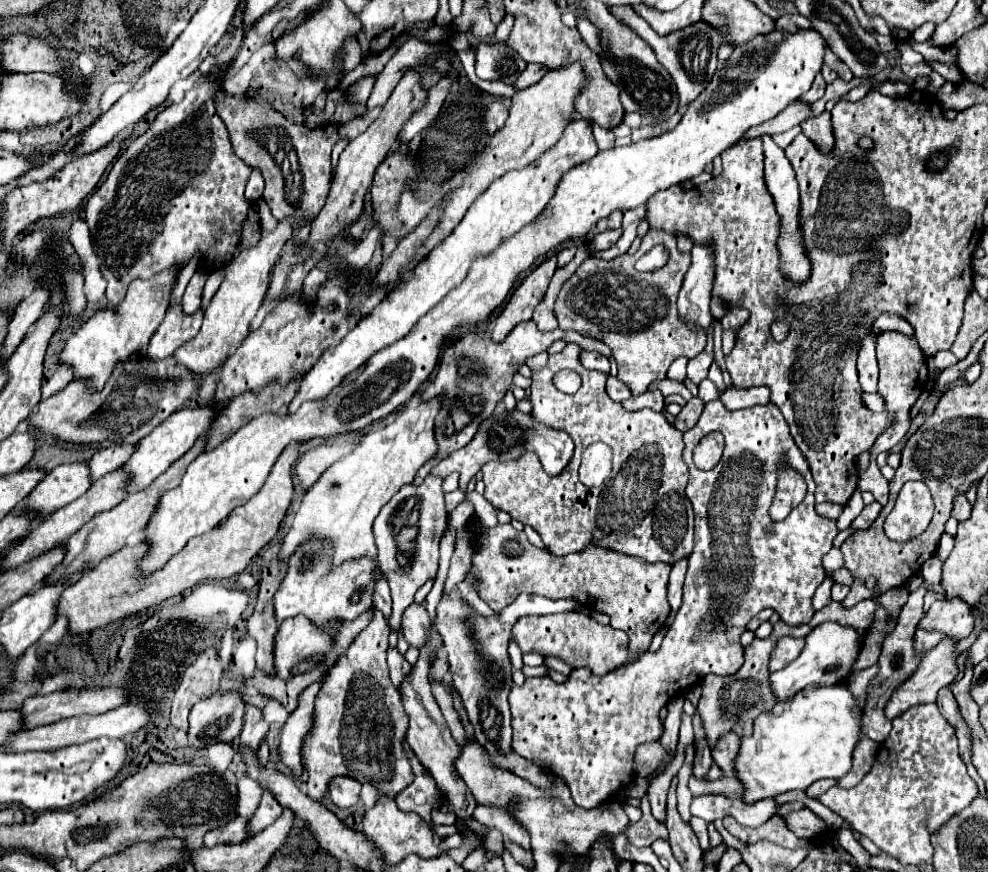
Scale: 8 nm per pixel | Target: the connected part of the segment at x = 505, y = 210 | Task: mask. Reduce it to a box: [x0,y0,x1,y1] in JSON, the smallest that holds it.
[288,120,598,412]

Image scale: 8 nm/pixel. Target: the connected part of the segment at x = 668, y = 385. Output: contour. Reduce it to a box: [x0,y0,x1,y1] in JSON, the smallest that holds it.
[652,378,692,400]

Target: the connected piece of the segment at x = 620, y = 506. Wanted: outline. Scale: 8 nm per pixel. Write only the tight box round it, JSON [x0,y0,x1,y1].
[482,344,694,564]

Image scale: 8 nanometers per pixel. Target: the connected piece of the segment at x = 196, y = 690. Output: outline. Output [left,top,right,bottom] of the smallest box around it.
[170,650,222,730]

